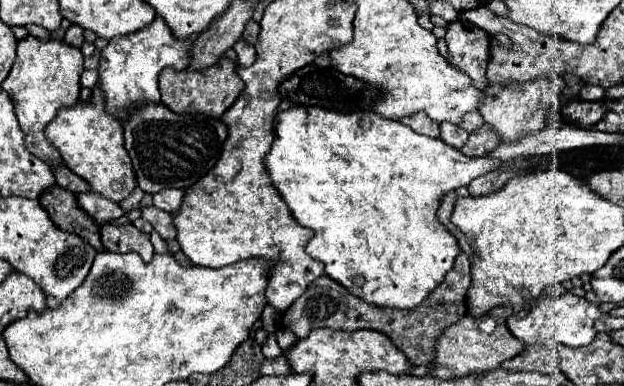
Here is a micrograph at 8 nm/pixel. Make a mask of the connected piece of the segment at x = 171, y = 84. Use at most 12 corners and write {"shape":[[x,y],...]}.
{"shape":[[236,62],[166,68],[162,102],[174,112],[220,118],[244,90]]}

